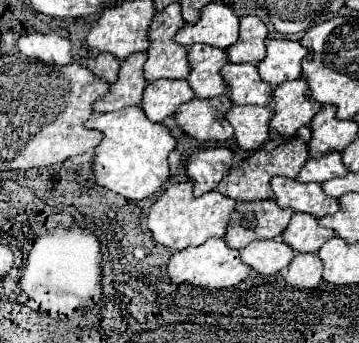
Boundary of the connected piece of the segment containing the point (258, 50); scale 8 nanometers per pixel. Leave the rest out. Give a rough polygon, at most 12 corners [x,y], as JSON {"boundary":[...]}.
{"boundary":[[243,16],[229,62],[257,64],[265,56],[267,28]]}

